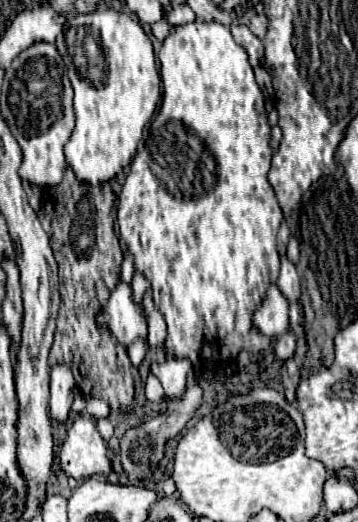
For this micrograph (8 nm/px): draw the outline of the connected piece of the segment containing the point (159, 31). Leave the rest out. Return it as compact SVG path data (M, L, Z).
M160 21L160 23L154 23L154 25L150 25L150 31L152 31L152 35L156 37L156 39L164 39L164 37L168 37L170 35L170 31L172 31L174 27L170 25L170 23L166 23L166 21Z

